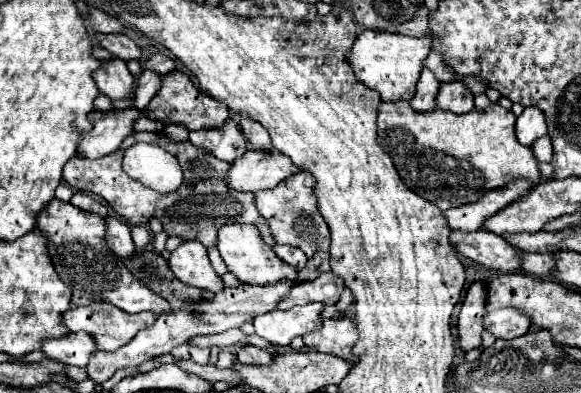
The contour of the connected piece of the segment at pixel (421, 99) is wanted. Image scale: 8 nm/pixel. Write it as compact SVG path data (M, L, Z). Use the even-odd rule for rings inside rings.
M424 69L422 71L422 77L416 85L416 95L414 99L410 101L410 107L418 113L426 113L426 111L434 111L436 105L434 105L434 97L438 93L438 87L440 87L440 81L434 77L434 73L430 69Z

